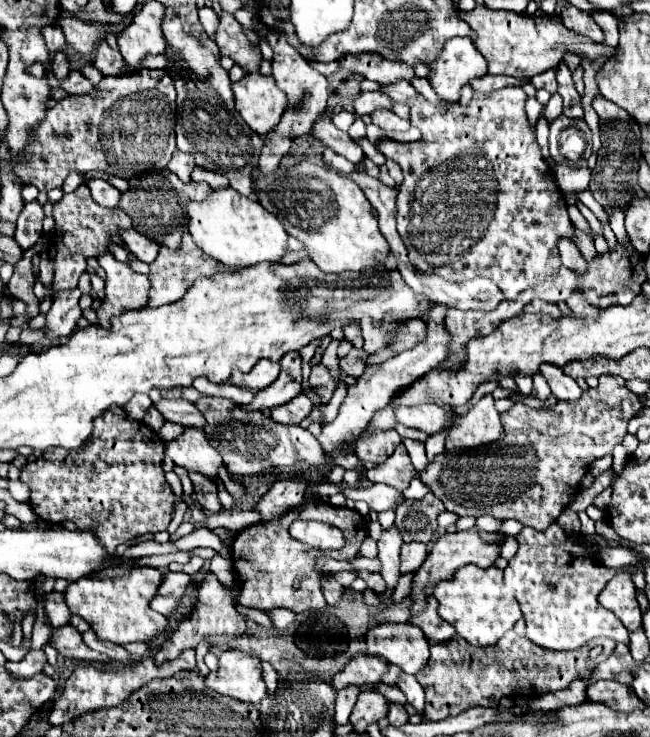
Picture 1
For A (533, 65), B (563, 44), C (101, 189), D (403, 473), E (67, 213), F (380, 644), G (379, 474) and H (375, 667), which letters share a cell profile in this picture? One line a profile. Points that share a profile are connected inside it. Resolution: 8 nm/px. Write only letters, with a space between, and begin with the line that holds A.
A B
C
D G
E
F
H

